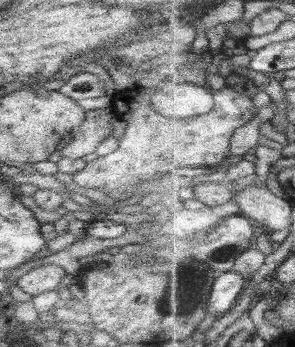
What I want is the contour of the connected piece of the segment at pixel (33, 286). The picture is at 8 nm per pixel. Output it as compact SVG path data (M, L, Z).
M40 264L22 274L17 281L18 287L32 298L46 292L57 290L67 271L60 265Z

